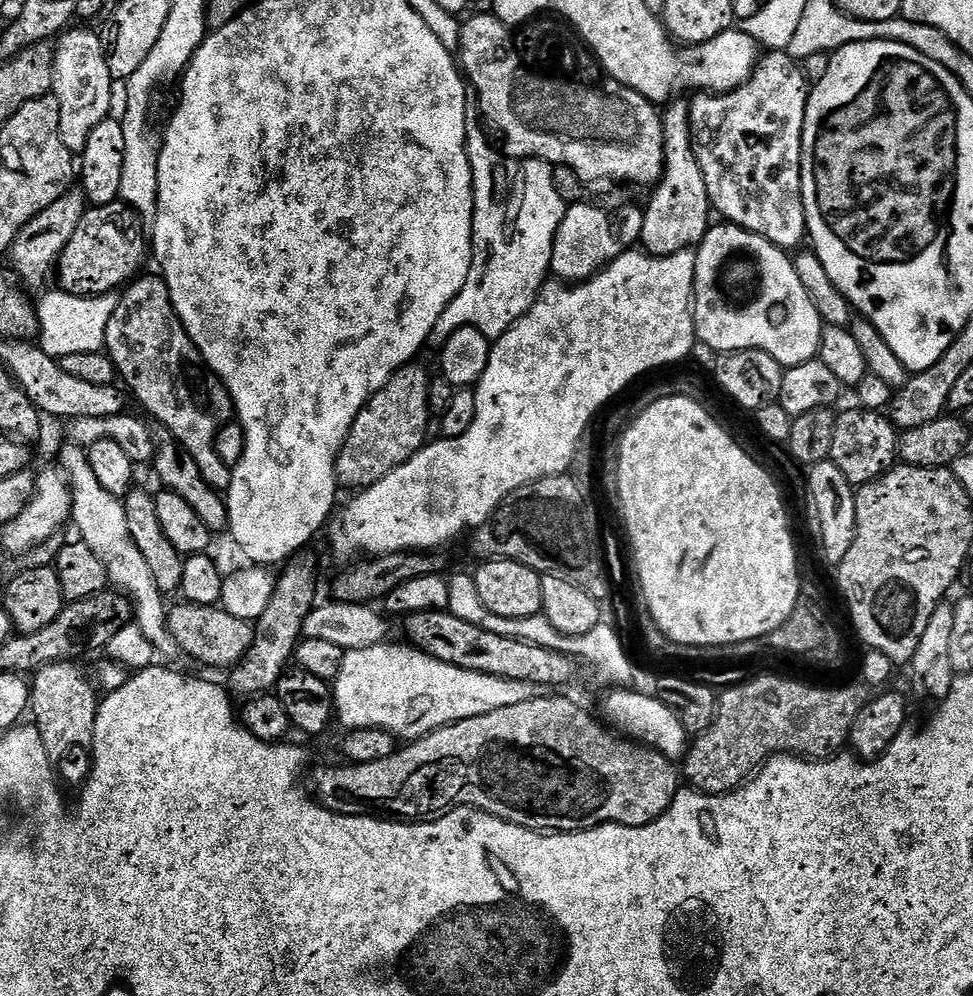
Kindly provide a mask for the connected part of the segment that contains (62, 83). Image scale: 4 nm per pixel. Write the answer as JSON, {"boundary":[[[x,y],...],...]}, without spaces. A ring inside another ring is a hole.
{"boundary":[[[75,28],[65,31],[59,37],[54,58],[51,95],[58,98],[60,107],[62,146],[66,146],[66,150],[74,154],[80,154],[83,153],[90,134],[94,134],[94,126],[109,119],[111,112],[108,111],[112,108],[114,81],[110,74],[110,66],[106,66],[103,39],[84,28]]]}

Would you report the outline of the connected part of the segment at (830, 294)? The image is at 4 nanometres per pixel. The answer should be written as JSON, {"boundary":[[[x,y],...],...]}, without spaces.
{"boundary":[[[801,251],[799,253],[801,256],[799,257],[797,255],[794,263],[798,270],[798,279],[801,280],[802,286],[806,286],[806,294],[810,294],[810,298],[818,310],[821,321],[823,321],[825,325],[848,326],[849,331],[854,335],[854,338],[857,339],[862,354],[865,355],[869,373],[878,378],[882,378],[882,380],[889,383],[894,390],[904,388],[910,375],[904,363],[894,354],[890,346],[886,344],[885,339],[882,338],[881,332],[877,330],[870,321],[861,316],[854,317],[852,305],[849,304],[847,298],[840,293],[838,286],[834,286],[830,274],[826,274],[826,266],[822,266],[822,262],[816,256],[815,251],[807,251],[808,252]]]}

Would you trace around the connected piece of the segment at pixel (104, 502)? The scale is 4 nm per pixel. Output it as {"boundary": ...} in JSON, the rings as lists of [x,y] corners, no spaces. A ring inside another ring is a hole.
{"boundary":[[[65,443],[65,448],[60,452],[59,467],[68,477],[68,485],[72,487],[72,518],[71,523],[76,524],[80,531],[79,539],[94,555],[108,575],[108,583],[113,589],[119,590],[128,597],[128,603],[132,606],[134,623],[150,638],[150,642],[156,647],[161,657],[177,655],[178,649],[172,641],[172,635],[168,629],[168,608],[164,600],[165,593],[158,590],[158,582],[154,582],[154,574],[150,574],[150,566],[138,546],[134,546],[134,538],[130,538],[130,526],[126,522],[126,510],[123,499],[106,494],[90,470],[88,453],[79,444]]]}

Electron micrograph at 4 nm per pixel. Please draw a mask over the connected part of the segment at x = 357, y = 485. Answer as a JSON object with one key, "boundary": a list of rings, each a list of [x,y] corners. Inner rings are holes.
{"boundary":[[[413,362],[396,371],[358,414],[348,440],[336,456],[336,483],[341,489],[363,490],[374,486],[386,474],[398,470],[429,439],[430,373],[418,365]]]}

